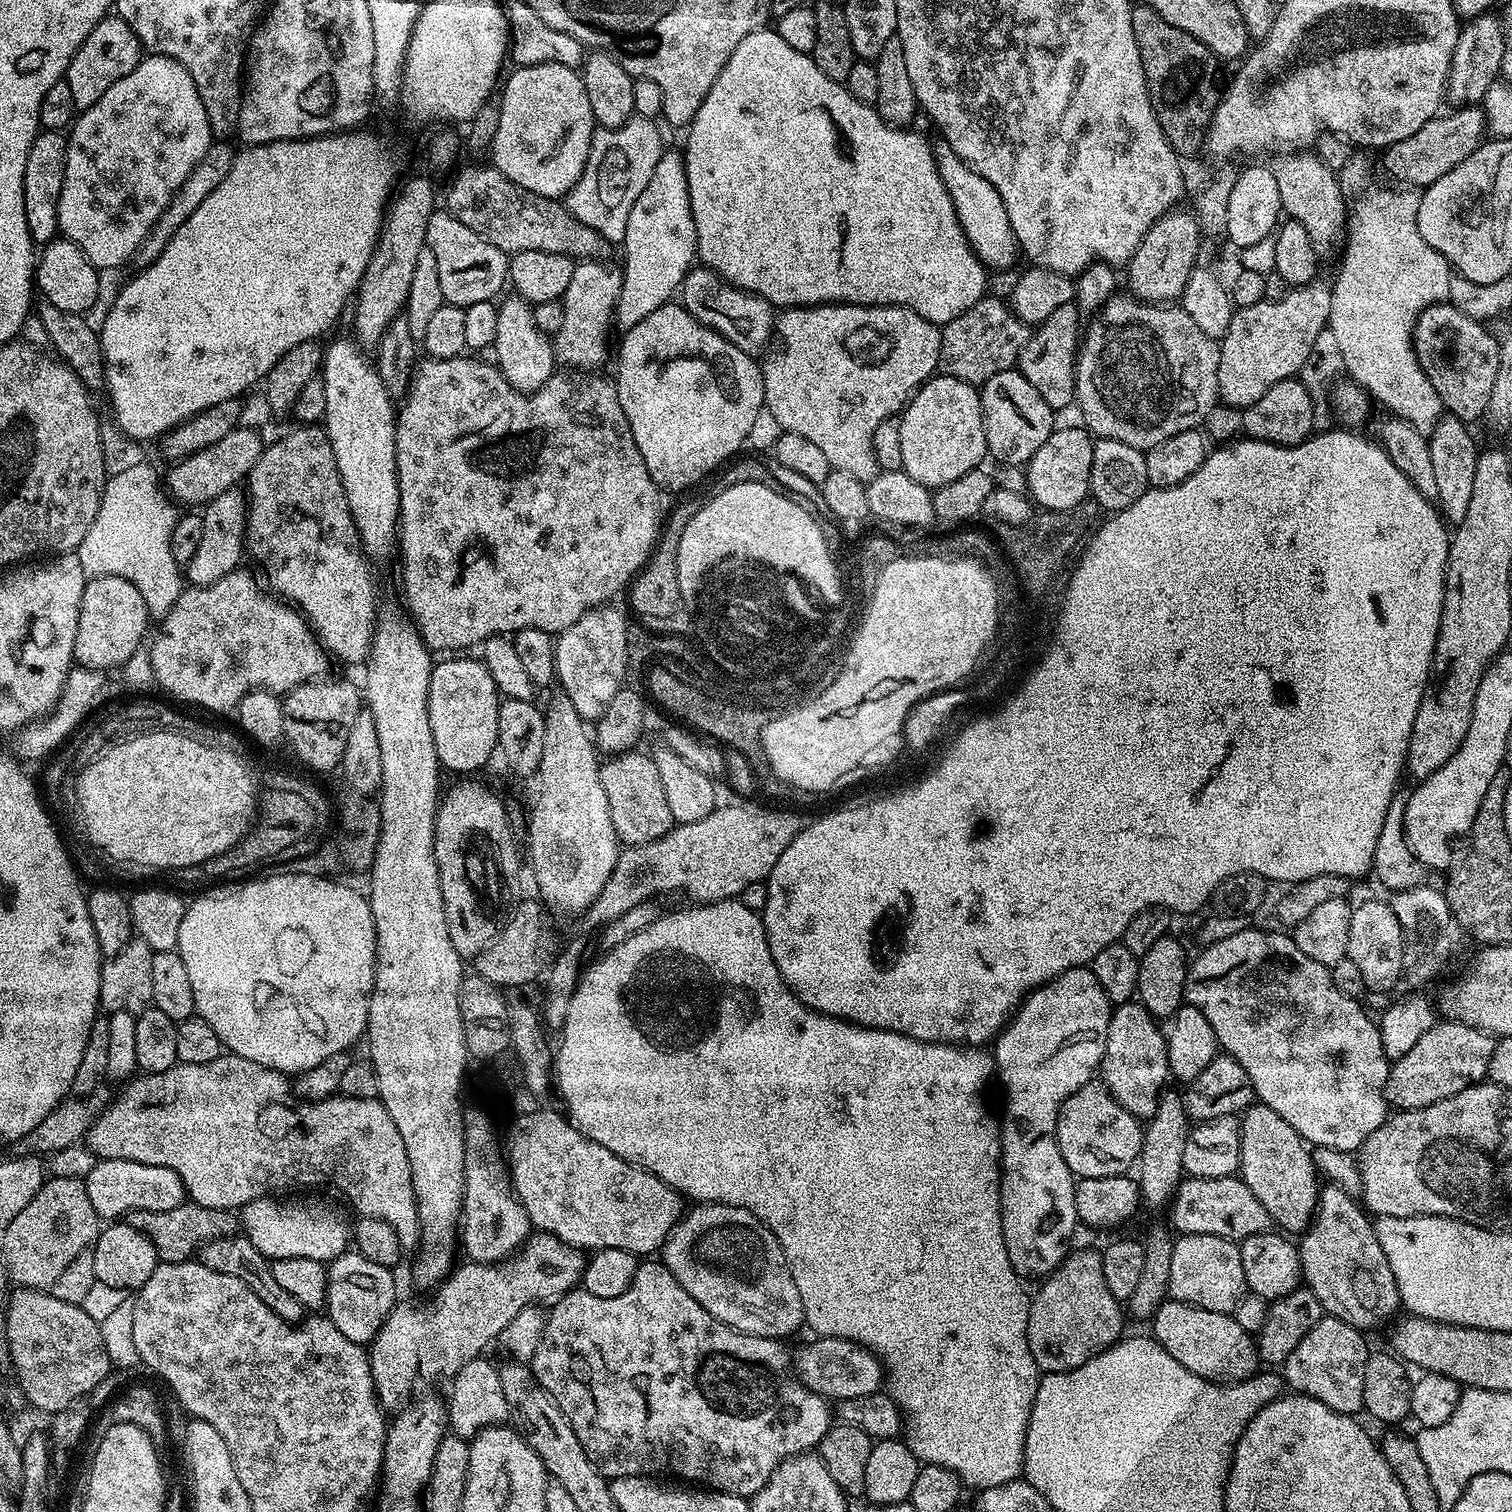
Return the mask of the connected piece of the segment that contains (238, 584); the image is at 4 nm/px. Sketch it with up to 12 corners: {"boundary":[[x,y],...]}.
{"boundary":[[245,570],[185,587],[152,674],[208,712],[330,657]]}

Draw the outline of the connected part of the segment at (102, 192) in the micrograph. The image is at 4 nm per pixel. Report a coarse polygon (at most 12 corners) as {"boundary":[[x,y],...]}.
{"boundary":[[151,54],[71,125],[60,232],[135,257],[214,142]]}

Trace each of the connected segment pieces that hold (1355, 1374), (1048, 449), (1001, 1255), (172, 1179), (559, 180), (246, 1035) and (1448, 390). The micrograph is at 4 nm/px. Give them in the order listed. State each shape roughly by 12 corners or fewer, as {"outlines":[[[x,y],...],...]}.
{"outlines":[[[1324,1315],[1282,1365],[1293,1393],[1352,1416],[1370,1347]],[[1057,427],[1028,459],[1027,495],[1049,512],[1089,499],[1094,437]],[[739,898],[570,999],[579,1132],[754,1214],[921,1465],[1041,1370],[993,1053],[807,1008]],[[97,1159],[83,1178],[105,1221],[186,1203],[166,1166]],[[516,68],[491,167],[564,198],[597,127],[577,69]],[[269,874],[185,907],[195,1015],[299,1074],[361,1043],[367,895]],[[1451,302],[1416,320],[1412,345],[1445,409],[1479,421],[1499,339]]]}

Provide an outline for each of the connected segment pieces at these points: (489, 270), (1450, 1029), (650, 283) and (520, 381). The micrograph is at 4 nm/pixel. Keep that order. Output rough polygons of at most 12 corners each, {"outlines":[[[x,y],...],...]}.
{"outlines":[[[447,210],[430,214],[426,247],[442,294],[465,309],[495,301],[509,253]],[[1437,1022],[1391,1061],[1384,1096],[1425,1108],[1487,1077],[1496,1040]],[[668,150],[620,240],[614,313],[633,328],[675,295],[697,231],[684,157]],[[505,295],[494,363],[510,386],[537,392],[558,368],[532,305]]]}

